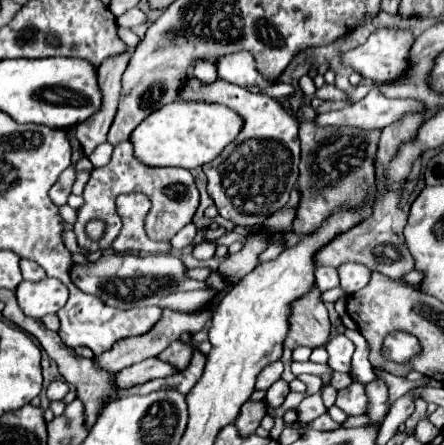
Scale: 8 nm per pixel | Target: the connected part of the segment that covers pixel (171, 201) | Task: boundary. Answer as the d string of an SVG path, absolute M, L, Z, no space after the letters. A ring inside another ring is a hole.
M120 142L112 152L112 162L102 166L102 168L92 170L90 180L86 182L84 192L82 192L84 204L76 210L74 234L78 238L78 244L84 250L88 250L90 254L98 252L98 250L100 252L108 250L112 246L114 238L120 234L122 220L116 214L114 198L118 194L126 194L126 192L142 192L142 194L150 196L152 208L150 208L148 218L146 218L146 230L148 230L148 236L152 240L172 240L174 234L178 234L186 224L192 222L192 216L194 216L194 212L198 208L198 190L196 190L192 174L186 168L150 168L150 166L144 166L142 162L136 162L136 158L130 154L130 142ZM162 216L166 218L164 226L160 224ZM90 218L102 218L108 224L112 224L112 226L108 226L108 232L100 242L92 242L84 234L84 226L86 226L86 222Z

